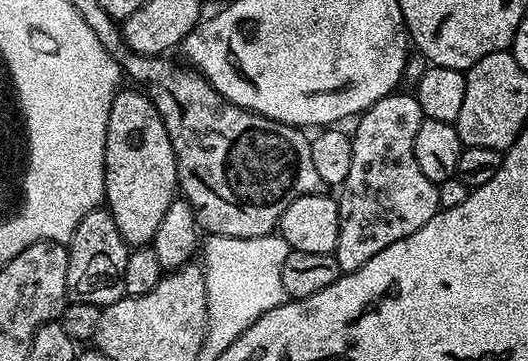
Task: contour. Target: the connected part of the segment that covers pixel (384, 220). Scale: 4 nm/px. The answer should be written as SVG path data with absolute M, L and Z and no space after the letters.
M402 93L376 100L372 108L362 111L358 127L352 130L352 168L348 168L348 180L342 182L337 195L340 236L333 253L344 272L368 264L388 244L412 236L440 209L436 183L420 172L414 159L416 132L424 120L422 109L413 93Z

